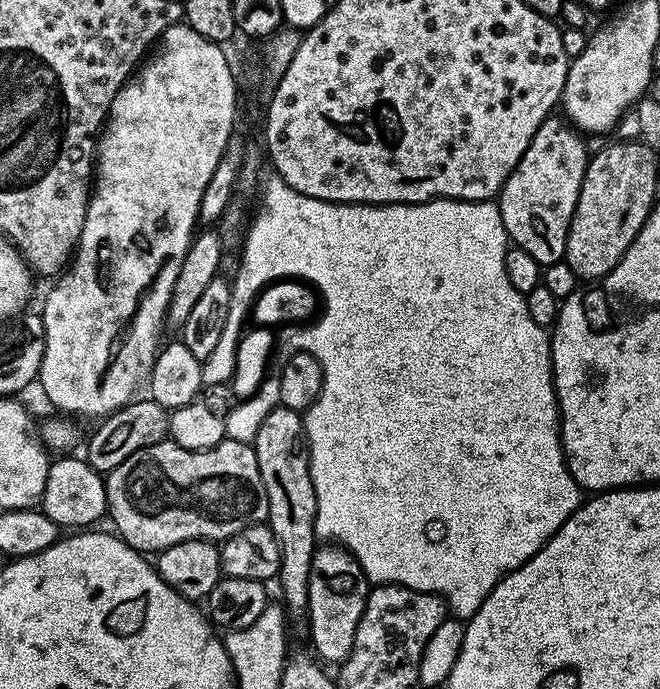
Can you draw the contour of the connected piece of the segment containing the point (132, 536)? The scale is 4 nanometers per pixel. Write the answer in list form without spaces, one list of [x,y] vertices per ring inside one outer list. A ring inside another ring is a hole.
[[[170,438],[162,439],[157,444],[130,454],[126,462],[107,473],[104,489],[108,499],[107,515],[110,520],[112,516],[111,527],[120,539],[141,554],[159,554],[164,548],[187,540],[223,542],[255,524],[265,523],[268,519],[266,486],[262,486],[256,452],[251,443],[229,438],[205,452],[191,452],[178,446]]]

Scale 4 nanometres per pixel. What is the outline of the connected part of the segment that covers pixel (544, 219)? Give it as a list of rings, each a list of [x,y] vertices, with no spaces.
[[[549,118],[542,122],[542,126],[534,134],[526,154],[522,154],[518,166],[508,175],[503,188],[498,193],[500,217],[509,241],[515,247],[526,250],[526,254],[530,254],[530,258],[534,258],[534,262],[538,262],[542,266],[564,260],[570,222],[576,209],[580,187],[584,181],[584,172],[588,169],[590,159],[590,152],[584,149],[585,137],[567,119],[556,119]]]

